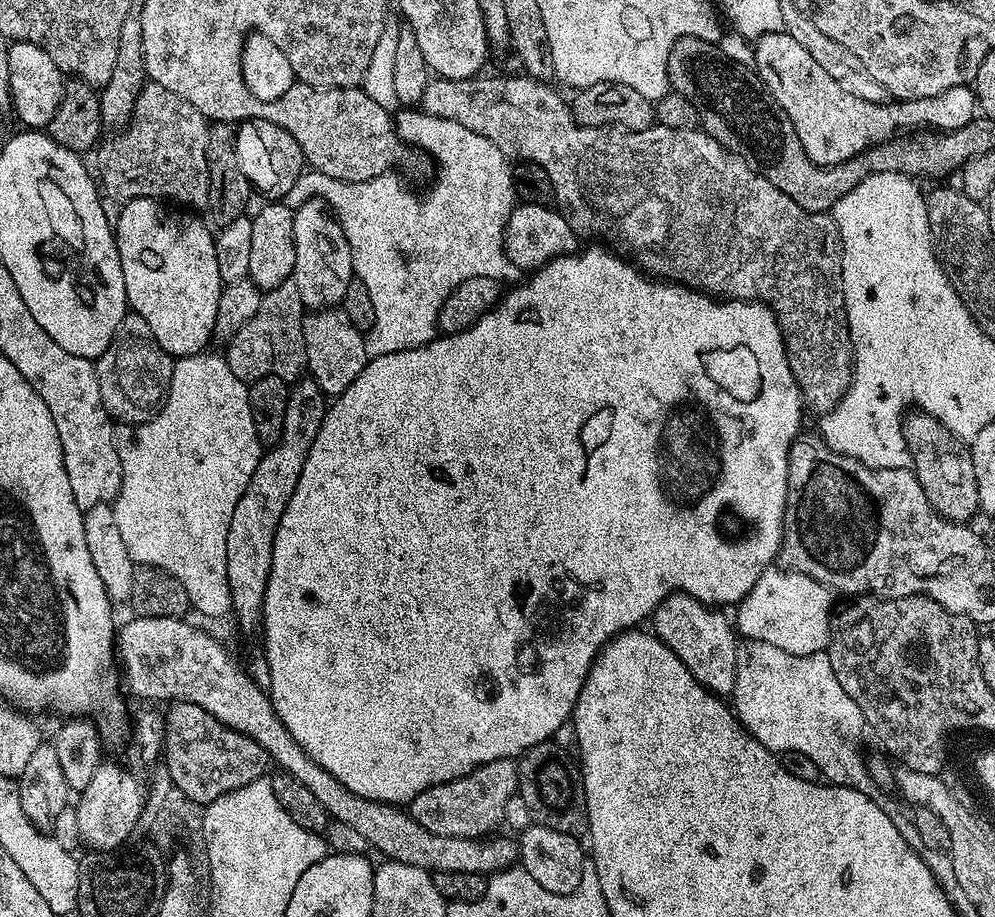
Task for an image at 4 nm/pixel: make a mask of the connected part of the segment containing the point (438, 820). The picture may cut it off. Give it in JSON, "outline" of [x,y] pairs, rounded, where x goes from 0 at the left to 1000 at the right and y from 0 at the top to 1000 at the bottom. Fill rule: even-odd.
{"outline":[[[518,828],[488,831],[464,848],[424,862],[421,871],[426,876],[426,885],[430,891],[422,888],[418,890],[418,895],[420,901],[430,901],[432,909],[473,916],[486,914],[497,908],[502,904],[498,902],[504,902],[509,888],[509,875],[520,867],[522,858],[523,834]]]}

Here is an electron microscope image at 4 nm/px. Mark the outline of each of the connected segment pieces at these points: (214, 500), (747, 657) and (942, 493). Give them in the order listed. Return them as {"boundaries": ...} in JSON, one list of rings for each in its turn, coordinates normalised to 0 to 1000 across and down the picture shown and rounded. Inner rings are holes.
{"boundaries":[[[[206,382],[200,388],[180,389],[173,398],[173,411],[169,422],[169,432],[161,444],[161,450],[154,458],[145,462],[116,463],[117,490],[119,499],[123,504],[123,530],[121,538],[117,540],[113,550],[115,566],[119,569],[119,578],[123,581],[123,591],[127,591],[127,600],[131,600],[131,609],[138,616],[150,619],[162,619],[167,622],[183,639],[187,639],[190,660],[197,663],[205,672],[229,672],[233,666],[233,653],[231,652],[231,639],[227,628],[227,582],[231,578],[231,565],[235,565],[235,552],[239,552],[239,543],[247,534],[255,513],[259,508],[263,496],[263,485],[255,467],[255,456],[252,454],[251,438],[249,437],[249,422],[245,415],[235,412],[235,403],[231,403],[228,391],[224,387],[212,388],[212,383]]],[[[745,697],[740,703],[740,743],[734,763],[749,796],[781,822],[801,819],[819,826],[824,810],[838,806],[840,790],[844,790],[849,808],[840,811],[839,854],[849,855],[871,868],[881,867],[882,857],[873,846],[869,826],[864,826],[859,811],[870,798],[868,780],[858,761],[842,748],[831,710],[803,715],[790,713],[790,709],[774,704],[774,700]]],[[[917,447],[908,455],[907,466],[909,469],[909,481],[913,487],[913,495],[917,507],[917,514],[924,523],[931,538],[932,546],[945,563],[951,564],[961,570],[972,570],[976,568],[978,561],[982,559],[984,550],[982,547],[982,521],[979,519],[979,506],[974,485],[965,480],[947,460],[939,457],[934,449]]]]}

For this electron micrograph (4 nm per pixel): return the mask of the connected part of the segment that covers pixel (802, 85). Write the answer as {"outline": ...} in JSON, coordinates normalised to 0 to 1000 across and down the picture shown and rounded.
{"outline":[[[792,35],[766,37],[758,46],[758,51],[760,82],[780,108],[782,116],[790,120],[802,146],[802,155],[806,155],[806,164],[810,164],[819,179],[849,179],[863,166],[895,153],[910,143],[905,135],[907,116],[904,111],[875,113],[846,98],[846,94],[842,94],[842,89],[838,89],[838,85],[834,85],[834,81],[830,81],[830,76],[826,76],[826,72],[822,72],[822,68],[818,68],[814,58],[798,46]]]}

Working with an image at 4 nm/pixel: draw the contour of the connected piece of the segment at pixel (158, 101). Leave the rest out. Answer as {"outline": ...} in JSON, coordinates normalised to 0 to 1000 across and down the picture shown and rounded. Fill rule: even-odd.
{"outline":[[[146,91],[128,137],[110,147],[113,149],[95,162],[95,186],[104,213],[120,220],[149,214],[162,220],[178,218],[181,222],[190,222],[193,229],[208,228],[213,202],[207,172],[210,138],[209,128],[191,116],[187,107],[179,107],[179,103],[167,98],[167,94]]]}

